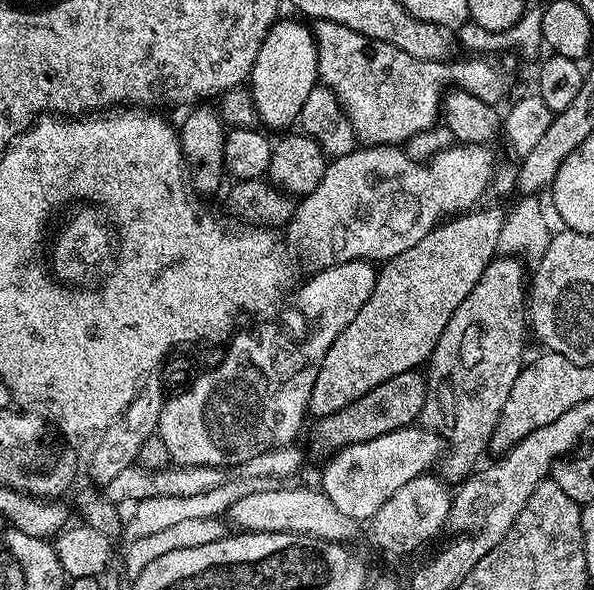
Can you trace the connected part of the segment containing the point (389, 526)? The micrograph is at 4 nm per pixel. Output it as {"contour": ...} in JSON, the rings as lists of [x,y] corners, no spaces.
{"contour":[[[434,474],[413,477],[413,481],[401,485],[401,489],[397,489],[397,493],[393,493],[393,497],[381,505],[381,509],[377,509],[369,521],[372,541],[391,555],[407,555],[425,546],[439,530],[447,527],[452,494],[452,488]]]}

